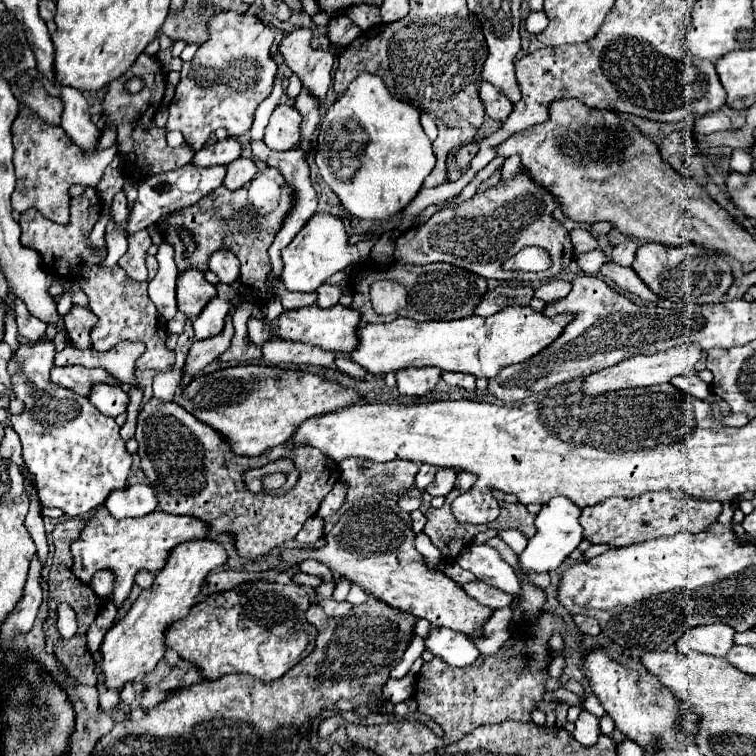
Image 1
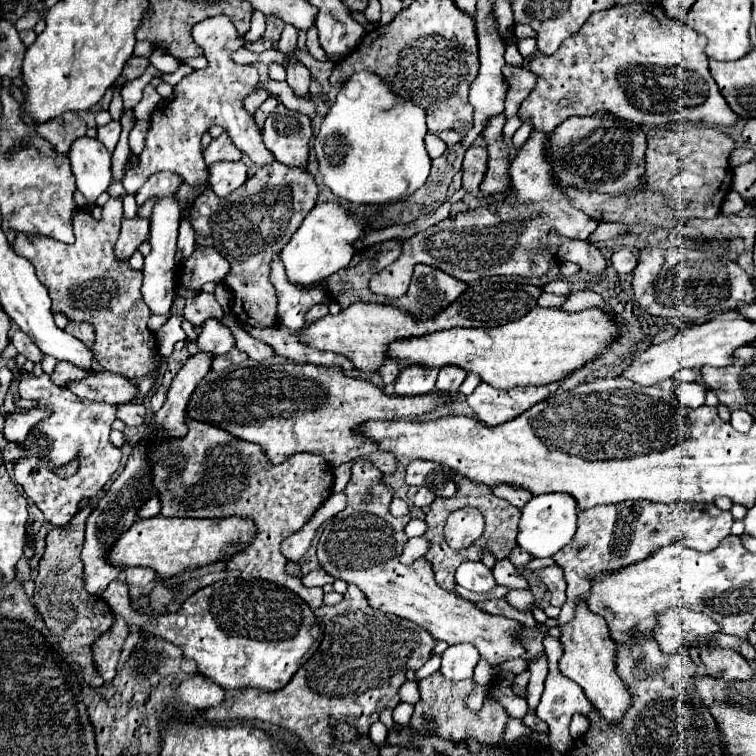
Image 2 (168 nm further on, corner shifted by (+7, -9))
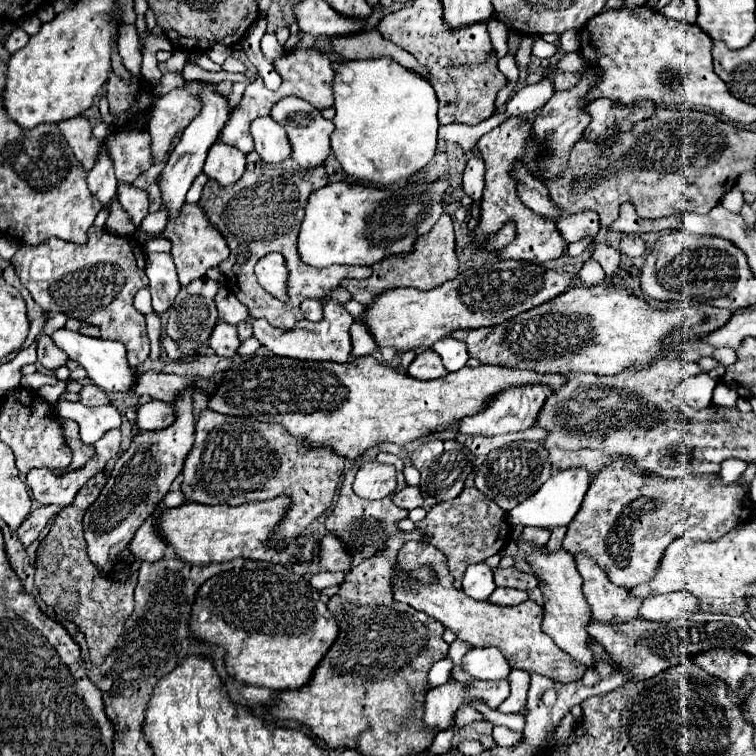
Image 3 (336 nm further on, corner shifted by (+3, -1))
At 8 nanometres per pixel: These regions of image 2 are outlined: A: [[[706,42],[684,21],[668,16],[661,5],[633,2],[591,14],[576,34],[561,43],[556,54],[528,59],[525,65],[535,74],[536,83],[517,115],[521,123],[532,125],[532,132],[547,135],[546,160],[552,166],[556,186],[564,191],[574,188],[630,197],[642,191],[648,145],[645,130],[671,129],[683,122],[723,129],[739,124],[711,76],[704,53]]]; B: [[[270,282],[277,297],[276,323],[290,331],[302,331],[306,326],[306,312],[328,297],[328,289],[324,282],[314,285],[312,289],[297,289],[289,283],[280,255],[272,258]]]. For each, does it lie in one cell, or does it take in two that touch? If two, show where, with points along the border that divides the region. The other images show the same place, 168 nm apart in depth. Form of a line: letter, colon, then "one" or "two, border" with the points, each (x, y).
A: two, border (645, 129), (612, 113), (594, 111), (589, 115), (566, 117), (548, 135)
B: one

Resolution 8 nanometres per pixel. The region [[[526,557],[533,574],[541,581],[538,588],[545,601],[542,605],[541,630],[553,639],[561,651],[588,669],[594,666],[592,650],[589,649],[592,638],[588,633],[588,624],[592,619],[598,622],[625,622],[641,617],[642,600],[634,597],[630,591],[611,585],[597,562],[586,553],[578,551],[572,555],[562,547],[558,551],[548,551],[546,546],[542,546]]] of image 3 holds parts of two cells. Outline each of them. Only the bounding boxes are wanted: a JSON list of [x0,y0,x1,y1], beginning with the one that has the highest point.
[[526,546,593,669],[574,551,642,622]]

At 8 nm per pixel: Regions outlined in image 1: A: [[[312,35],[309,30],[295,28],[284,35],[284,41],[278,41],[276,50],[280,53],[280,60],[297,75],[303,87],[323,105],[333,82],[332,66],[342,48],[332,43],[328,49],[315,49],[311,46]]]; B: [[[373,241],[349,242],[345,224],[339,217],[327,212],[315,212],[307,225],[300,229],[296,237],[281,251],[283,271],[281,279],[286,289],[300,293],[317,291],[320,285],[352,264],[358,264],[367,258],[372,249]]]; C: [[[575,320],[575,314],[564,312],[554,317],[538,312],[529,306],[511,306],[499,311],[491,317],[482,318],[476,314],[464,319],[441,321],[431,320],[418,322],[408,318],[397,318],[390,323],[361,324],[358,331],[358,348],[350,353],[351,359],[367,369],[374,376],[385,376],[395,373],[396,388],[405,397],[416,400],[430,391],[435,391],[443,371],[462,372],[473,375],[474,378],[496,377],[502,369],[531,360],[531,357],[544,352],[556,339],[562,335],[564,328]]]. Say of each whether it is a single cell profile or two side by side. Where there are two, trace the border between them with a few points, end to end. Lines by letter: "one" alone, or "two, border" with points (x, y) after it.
A: one
B: one
C: two, border (442, 371), (437, 366), (419, 366), (407, 367), (393, 372)

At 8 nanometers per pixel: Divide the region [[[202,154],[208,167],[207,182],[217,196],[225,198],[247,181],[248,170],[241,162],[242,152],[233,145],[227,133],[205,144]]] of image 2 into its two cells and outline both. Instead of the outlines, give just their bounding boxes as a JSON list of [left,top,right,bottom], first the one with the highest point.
[[202,133,242,167],[208,161,248,197]]

